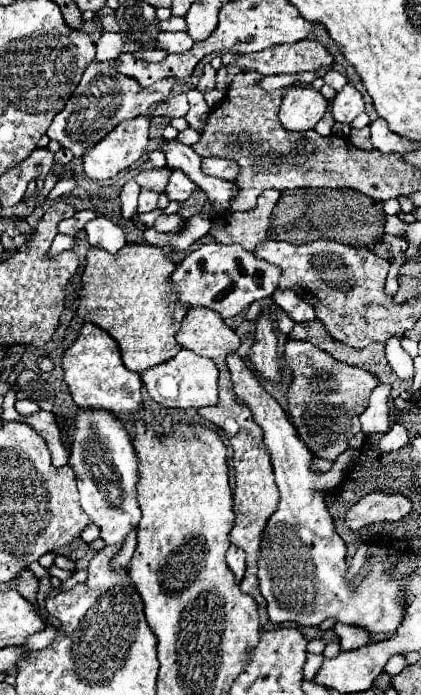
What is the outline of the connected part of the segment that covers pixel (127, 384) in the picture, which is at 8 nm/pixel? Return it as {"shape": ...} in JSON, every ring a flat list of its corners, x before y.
{"shape":[[83,325,75,343,63,355,65,381,73,395,73,401,81,409,105,409,115,417,125,417,139,413,143,409,141,403,141,375,129,371,121,363,119,347,113,337,97,325]]}

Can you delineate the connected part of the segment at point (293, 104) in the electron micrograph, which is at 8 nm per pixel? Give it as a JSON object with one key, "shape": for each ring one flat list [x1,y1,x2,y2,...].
{"shape":[[289,87,281,101,279,119,281,125,289,131,309,131,315,129,323,117,327,99,313,87]]}

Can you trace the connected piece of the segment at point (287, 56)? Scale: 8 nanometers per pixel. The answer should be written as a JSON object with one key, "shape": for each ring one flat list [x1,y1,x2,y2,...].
{"shape":[[301,39,299,43,283,43,267,47,265,51,239,55,237,69,257,71,261,75,285,75,319,71,333,65,333,53,313,39]]}

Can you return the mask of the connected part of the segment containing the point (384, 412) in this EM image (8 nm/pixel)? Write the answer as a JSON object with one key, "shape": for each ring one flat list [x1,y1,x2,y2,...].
{"shape":[[379,383,373,393,371,393,371,401,369,407,359,415,361,421,361,431,365,435,369,433,387,433,389,431,389,403,391,403,391,385,387,383]]}

